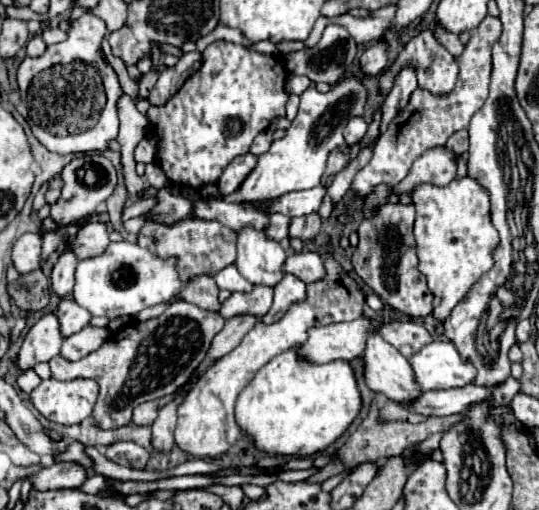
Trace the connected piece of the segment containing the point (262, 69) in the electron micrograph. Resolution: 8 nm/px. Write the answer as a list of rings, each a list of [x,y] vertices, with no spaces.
[[[217,40],[209,44],[203,52],[201,68],[185,80],[179,92],[161,108],[149,110],[149,120],[153,122],[157,134],[161,136],[161,148],[157,152],[157,164],[167,174],[169,182],[177,182],[181,186],[193,186],[195,190],[201,184],[217,182],[223,168],[239,154],[247,154],[253,138],[263,132],[269,122],[277,116],[285,116],[287,92],[285,78],[287,70],[277,56],[267,56],[245,46],[237,46],[227,40]]]

